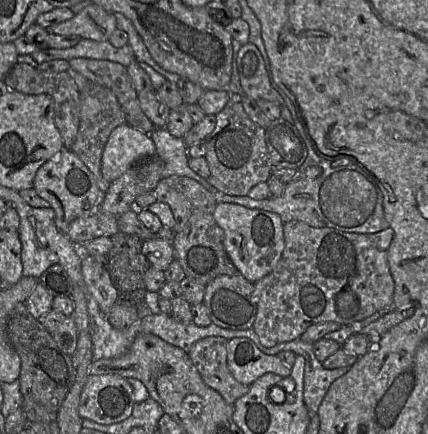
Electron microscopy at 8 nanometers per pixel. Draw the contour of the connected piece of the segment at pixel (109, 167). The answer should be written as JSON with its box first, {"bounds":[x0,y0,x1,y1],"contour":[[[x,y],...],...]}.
{"bounds":[103,123,156,183],"contour":[[[126,123],[119,125],[109,135],[103,150],[103,179],[110,183],[136,163],[154,155],[156,146],[149,134]]]}

